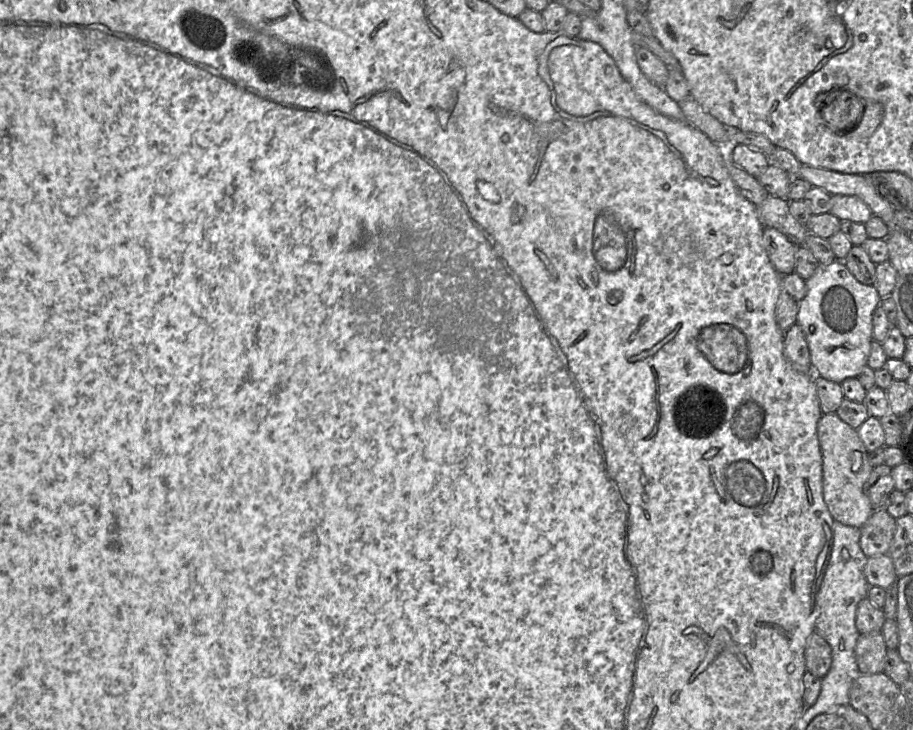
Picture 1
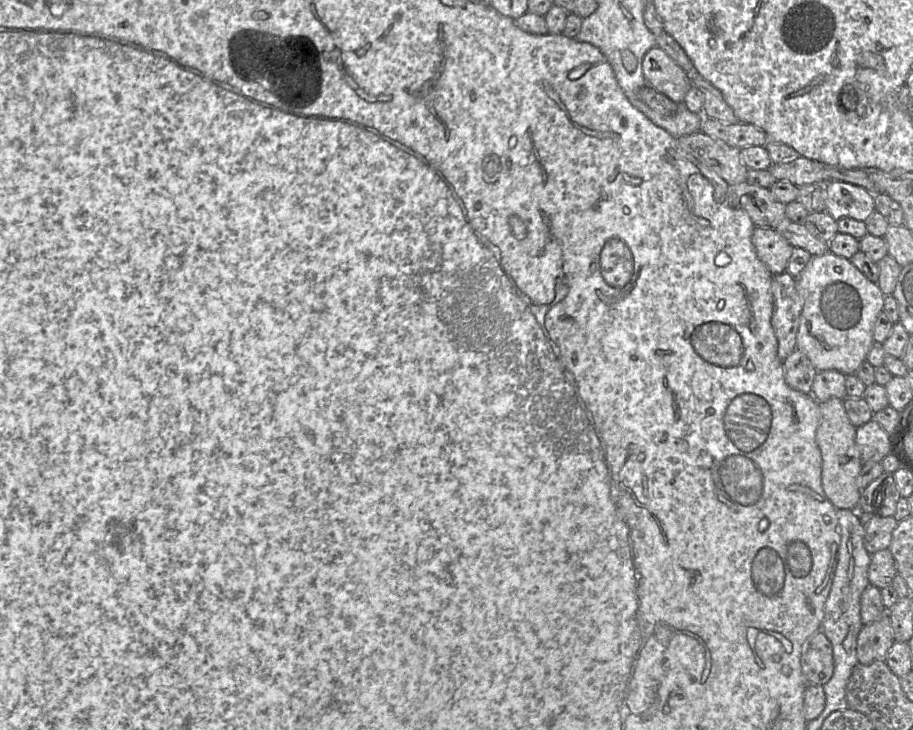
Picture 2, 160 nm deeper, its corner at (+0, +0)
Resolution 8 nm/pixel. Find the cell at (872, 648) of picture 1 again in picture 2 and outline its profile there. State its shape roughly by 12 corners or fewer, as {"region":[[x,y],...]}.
{"region":[[885,613],[861,628],[858,663],[885,661],[894,642]]}

